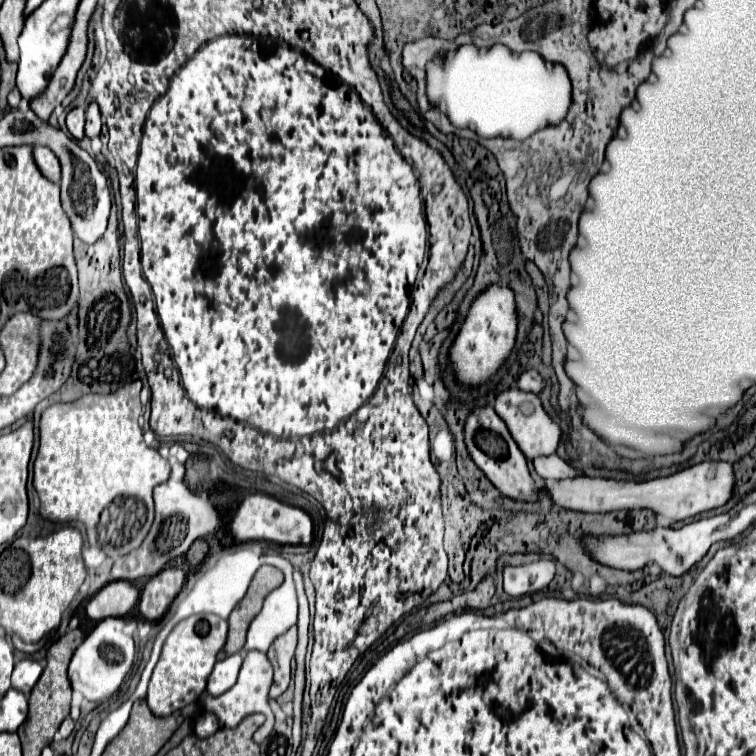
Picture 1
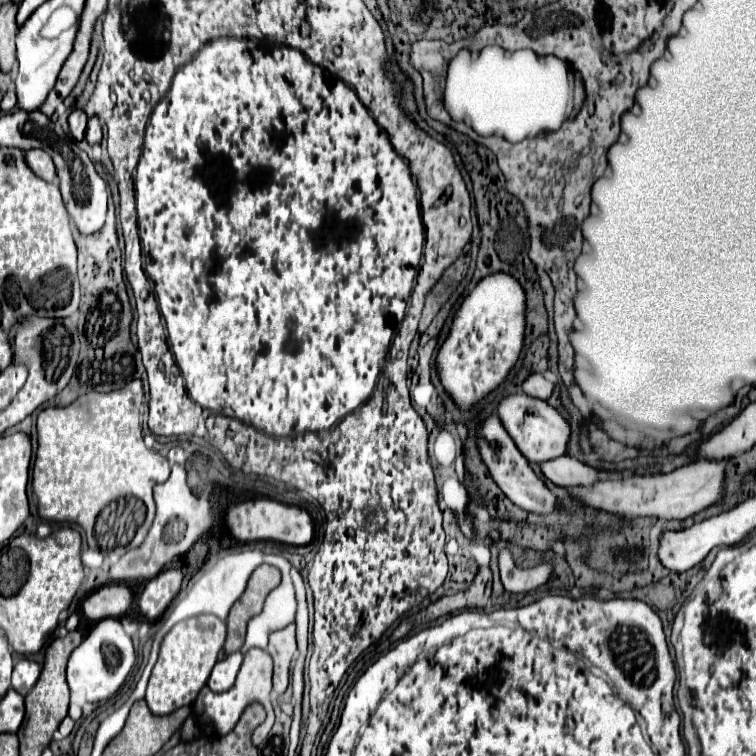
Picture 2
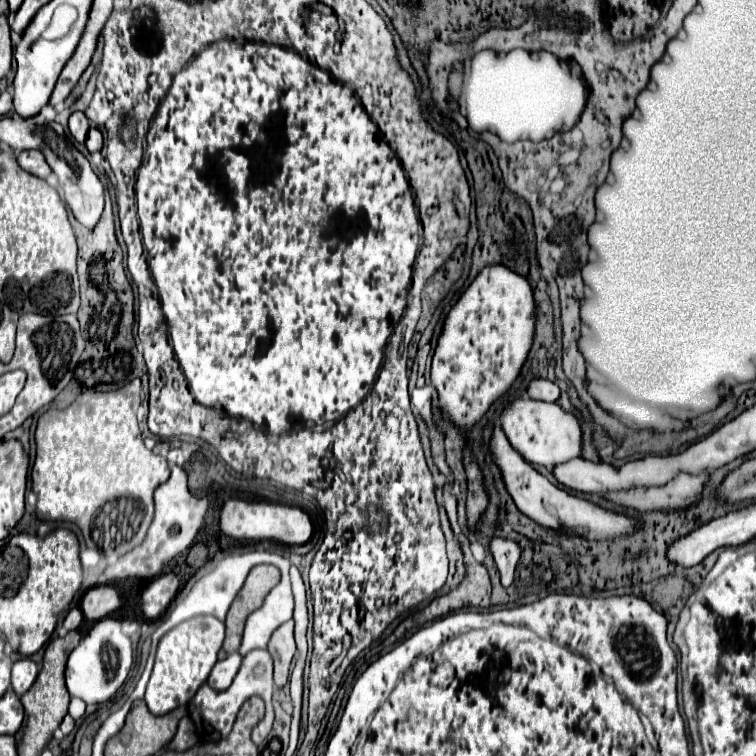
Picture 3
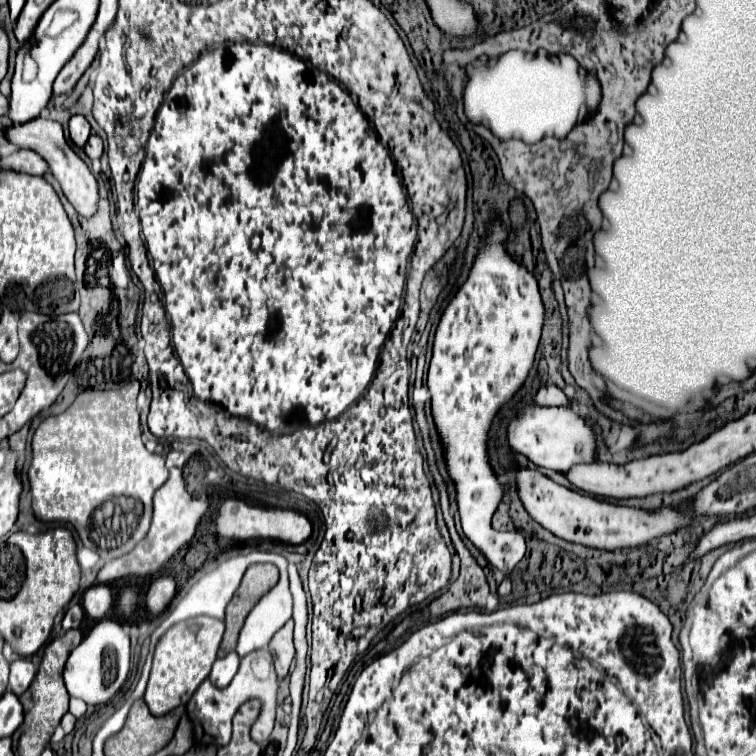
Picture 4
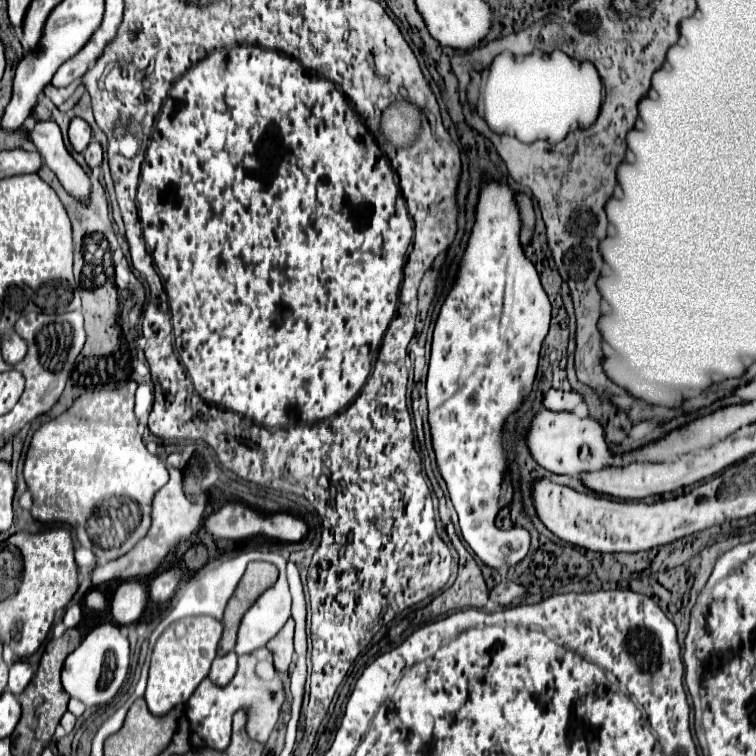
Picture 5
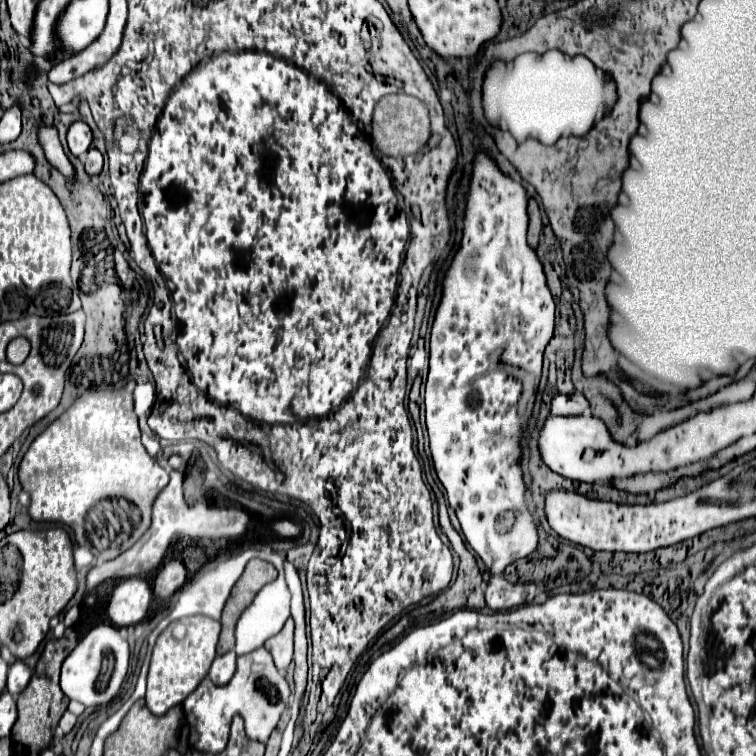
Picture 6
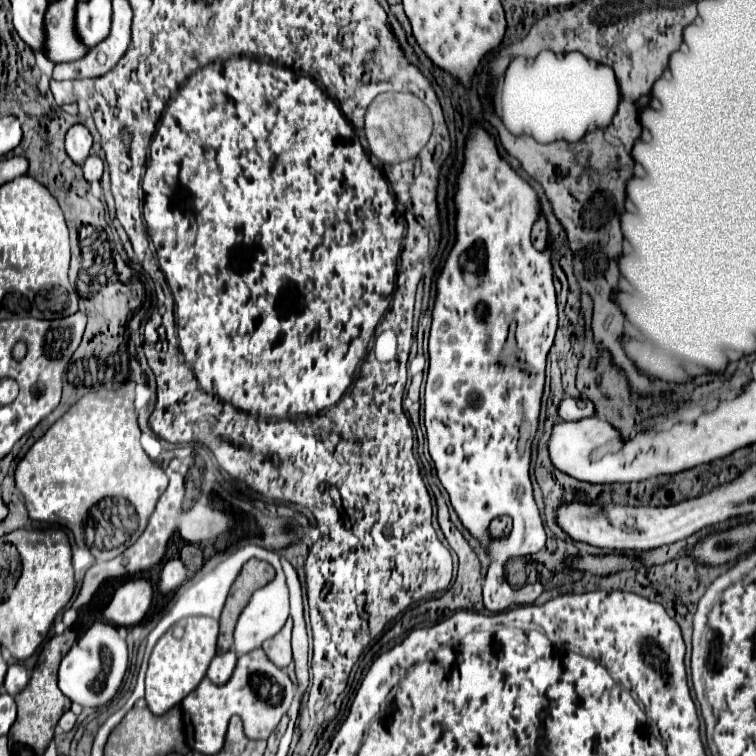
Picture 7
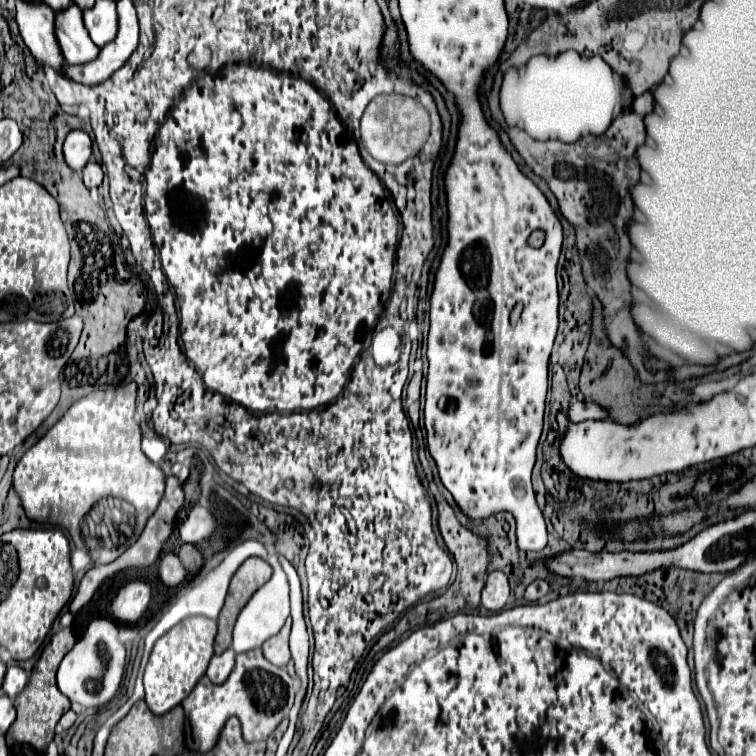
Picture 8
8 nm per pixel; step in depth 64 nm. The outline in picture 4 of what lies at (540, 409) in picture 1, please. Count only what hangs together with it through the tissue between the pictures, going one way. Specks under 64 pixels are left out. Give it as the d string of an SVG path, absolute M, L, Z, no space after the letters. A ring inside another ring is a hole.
M530 406L524 408L508 426L510 446L524 454L530 462L542 468L550 468L556 472L568 472L576 464L594 464L596 462L596 432L594 428L574 414L570 408L544 408Z

